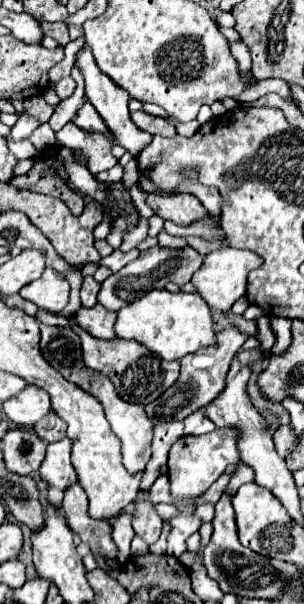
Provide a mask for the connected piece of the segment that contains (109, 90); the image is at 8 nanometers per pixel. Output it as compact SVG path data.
M81 48L81 50L77 52L77 66L81 68L81 72L83 72L83 76L85 76L85 94L87 94L87 100L95 106L97 114L101 116L101 120L105 122L105 126L109 128L109 132L111 132L111 136L113 136L111 142L123 146L133 158L137 158L137 156L143 152L143 148L151 142L151 134L139 130L139 128L131 122L131 118L129 118L129 108L127 108L127 106L129 106L129 94L127 94L123 88L119 88L117 84L113 84L113 80L107 78L107 76L97 68L95 58L93 58L93 54L91 54L89 48Z

